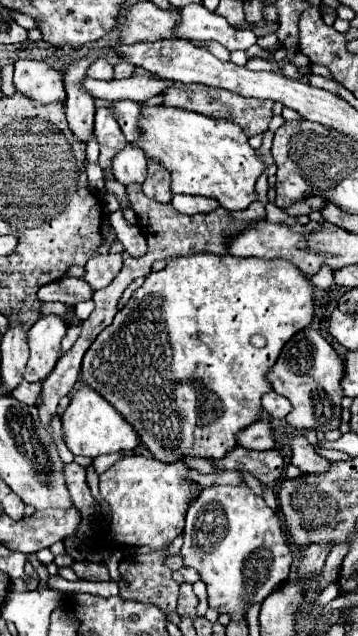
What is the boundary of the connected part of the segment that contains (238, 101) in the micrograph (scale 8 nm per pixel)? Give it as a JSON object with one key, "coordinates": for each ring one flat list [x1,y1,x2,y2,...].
{"coordinates":[[172,83,164,93,164,107,180,107,180,109,188,109,188,111,196,111,202,115,210,115,210,117,224,117,224,119,232,119,236,121,244,133,256,135,256,133,264,133,268,129,268,123,272,119,272,101,264,101,264,99,252,99,252,97,242,97,242,95,234,95,232,91,226,89,212,89,206,85,182,85,182,83]]}

